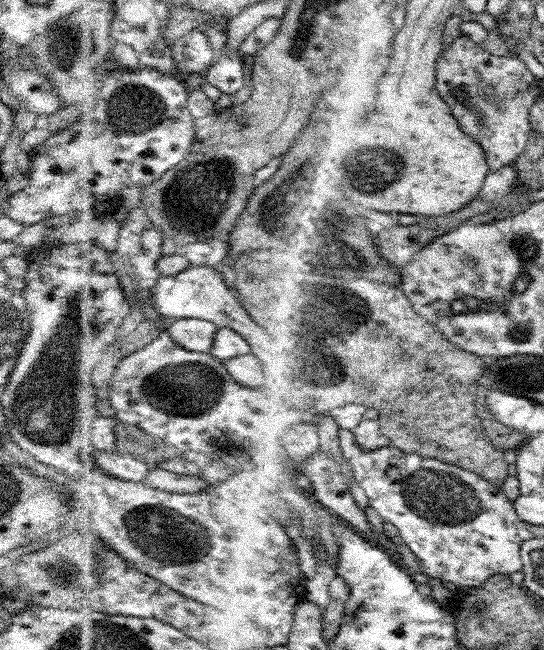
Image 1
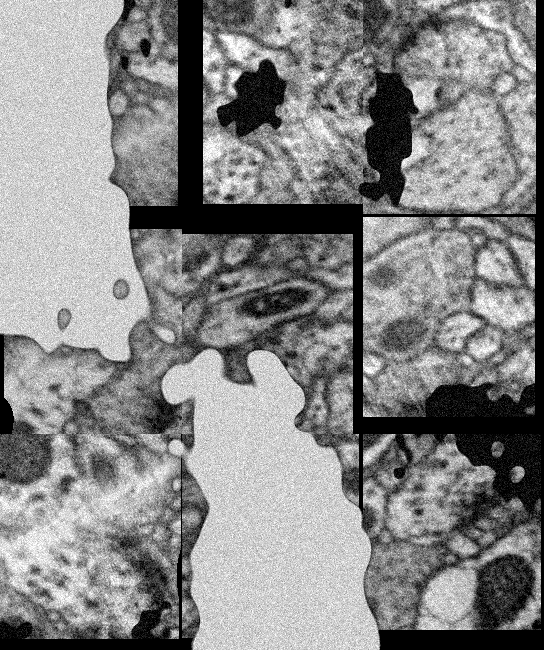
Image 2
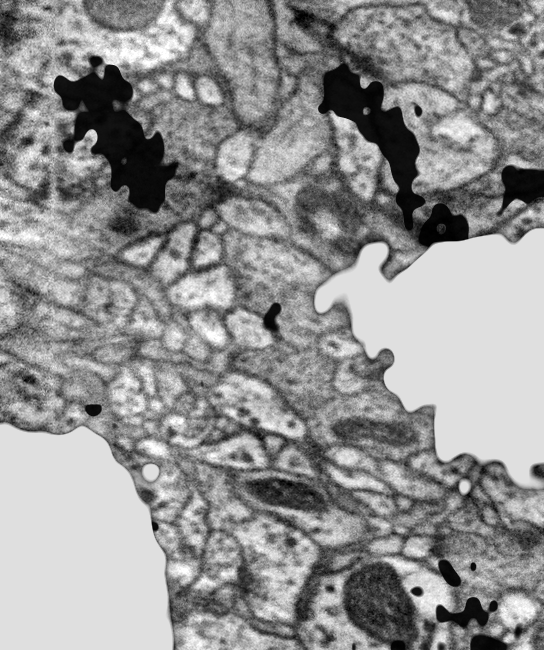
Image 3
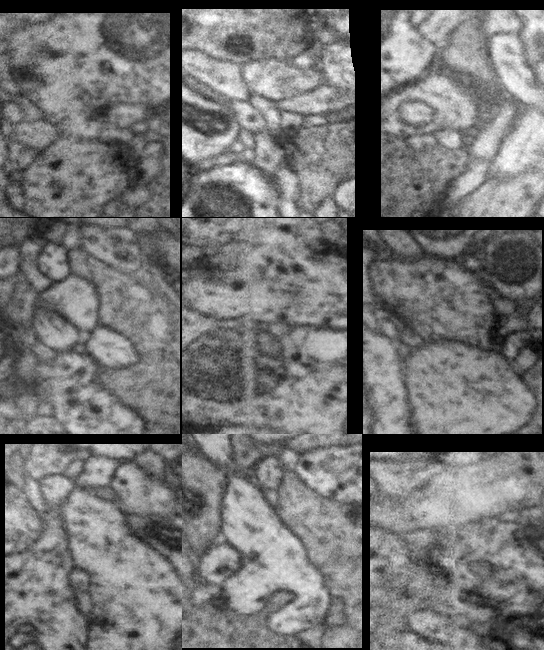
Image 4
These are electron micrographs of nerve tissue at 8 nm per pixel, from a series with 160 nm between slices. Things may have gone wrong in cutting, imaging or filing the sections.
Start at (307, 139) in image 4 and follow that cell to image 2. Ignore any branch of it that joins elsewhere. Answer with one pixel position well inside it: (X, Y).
(392, 575)

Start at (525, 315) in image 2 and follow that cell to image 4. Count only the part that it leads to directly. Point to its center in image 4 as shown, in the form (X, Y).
(74, 299)

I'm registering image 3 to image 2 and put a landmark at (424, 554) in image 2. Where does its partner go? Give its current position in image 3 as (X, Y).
(454, 558)

